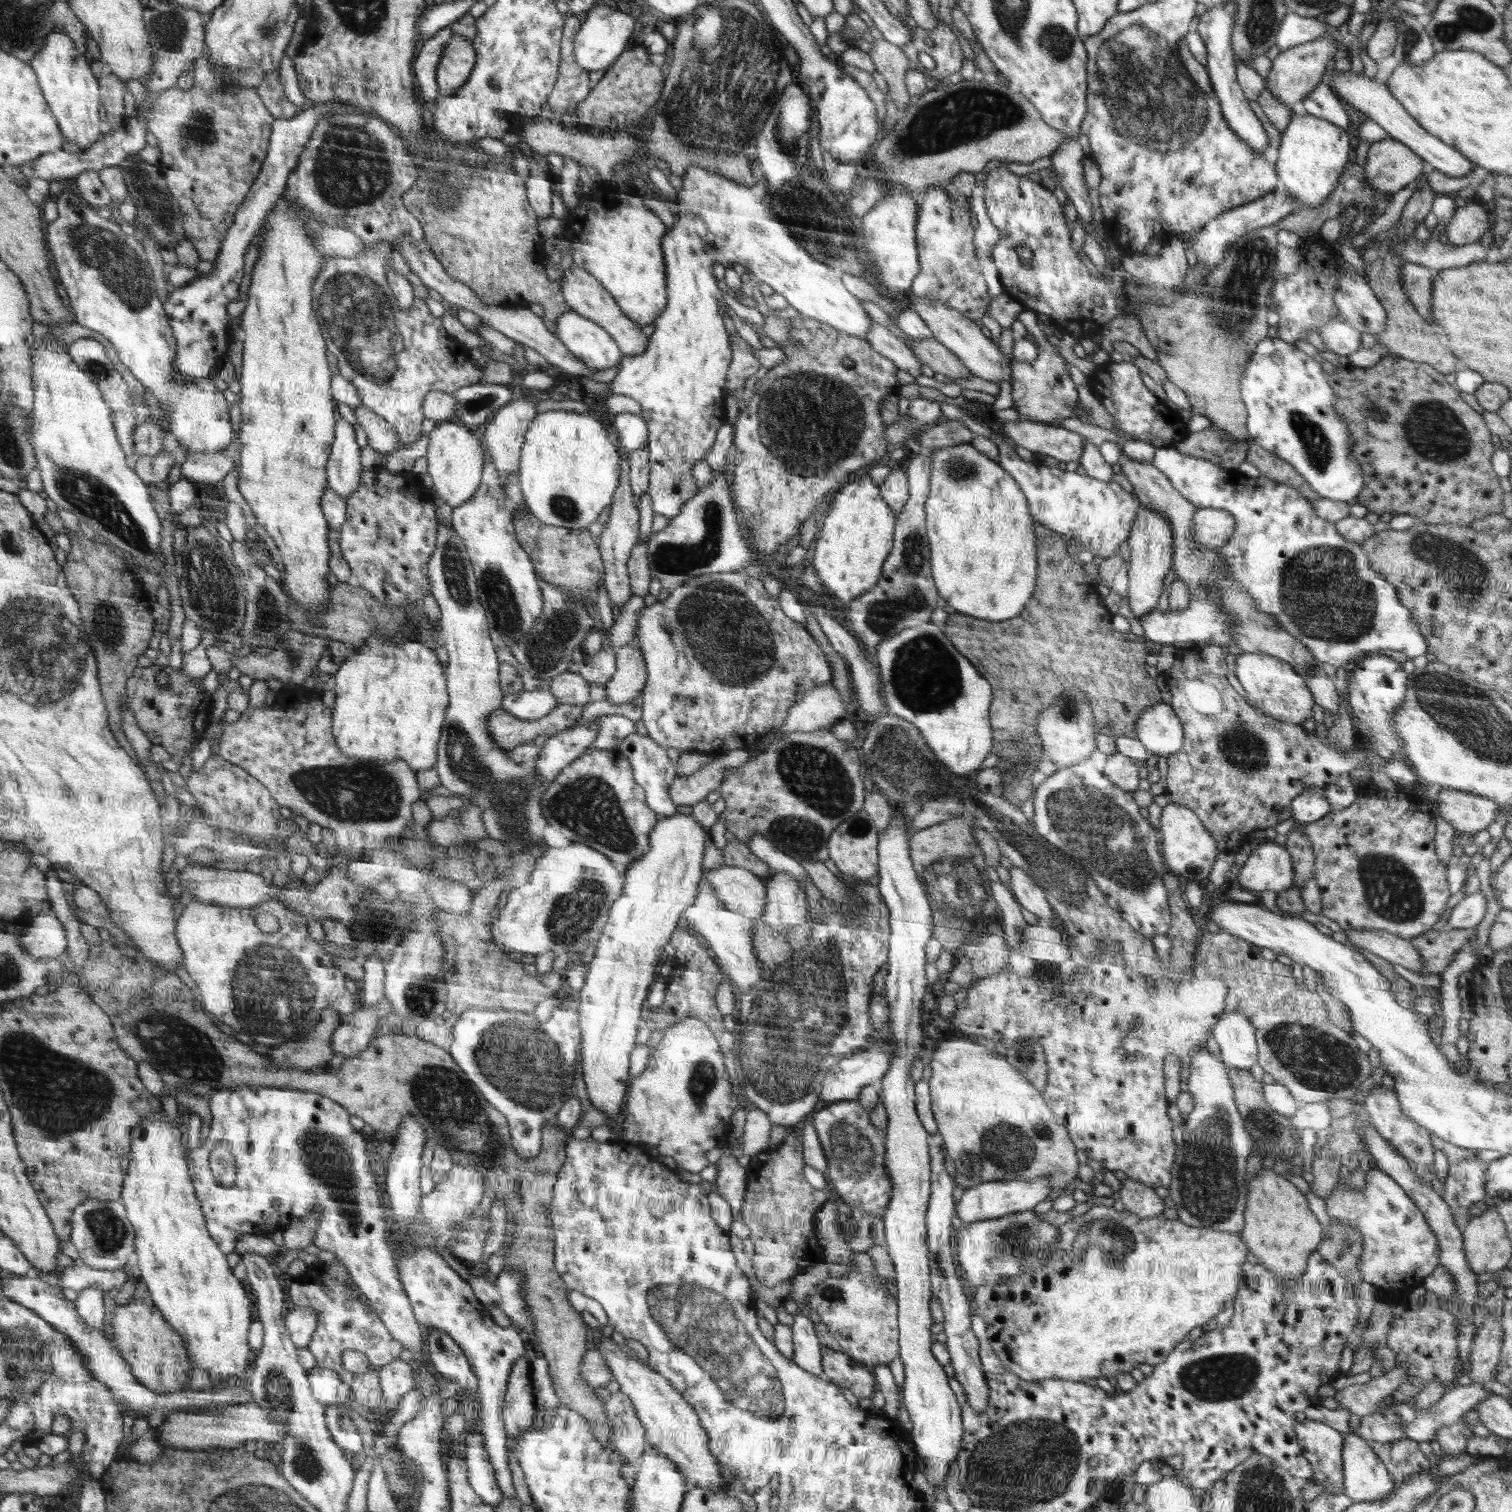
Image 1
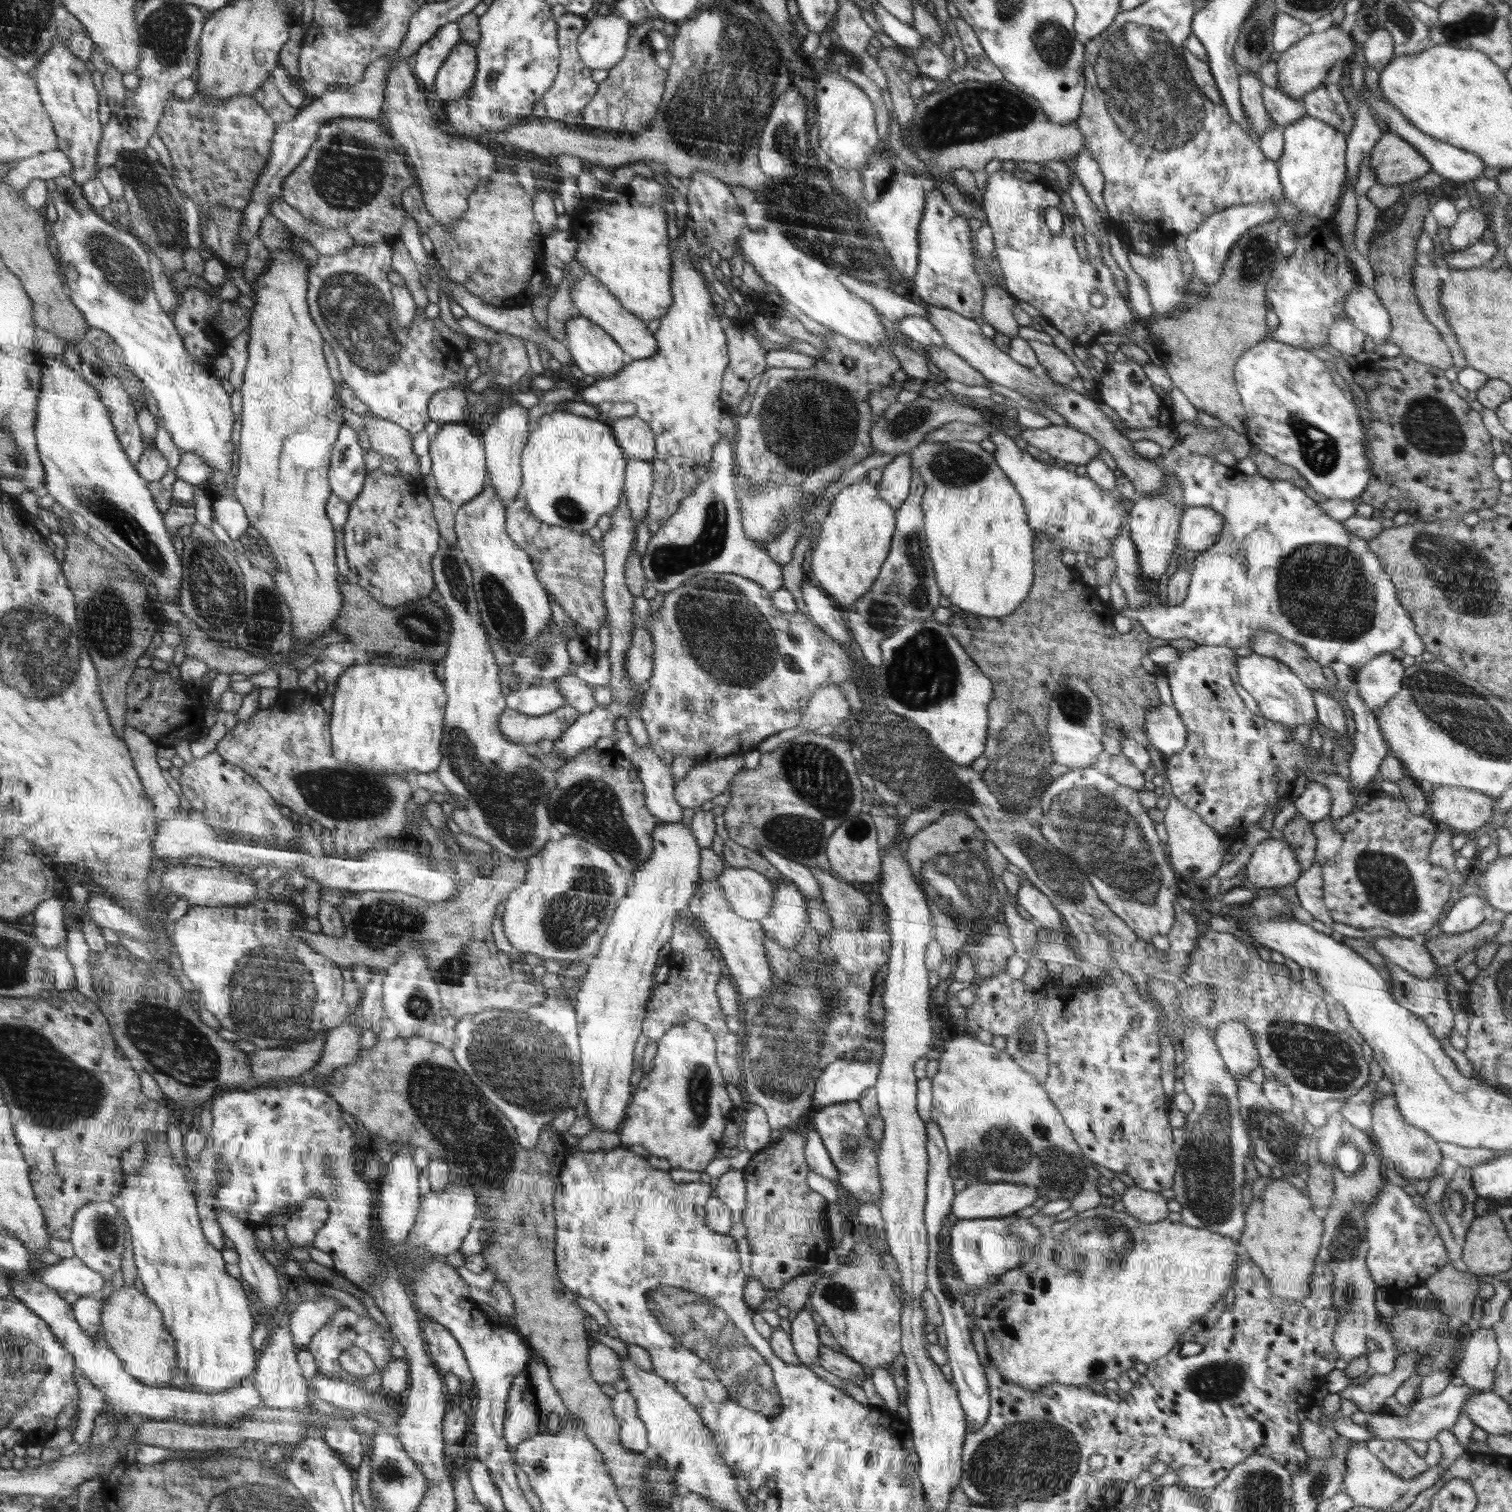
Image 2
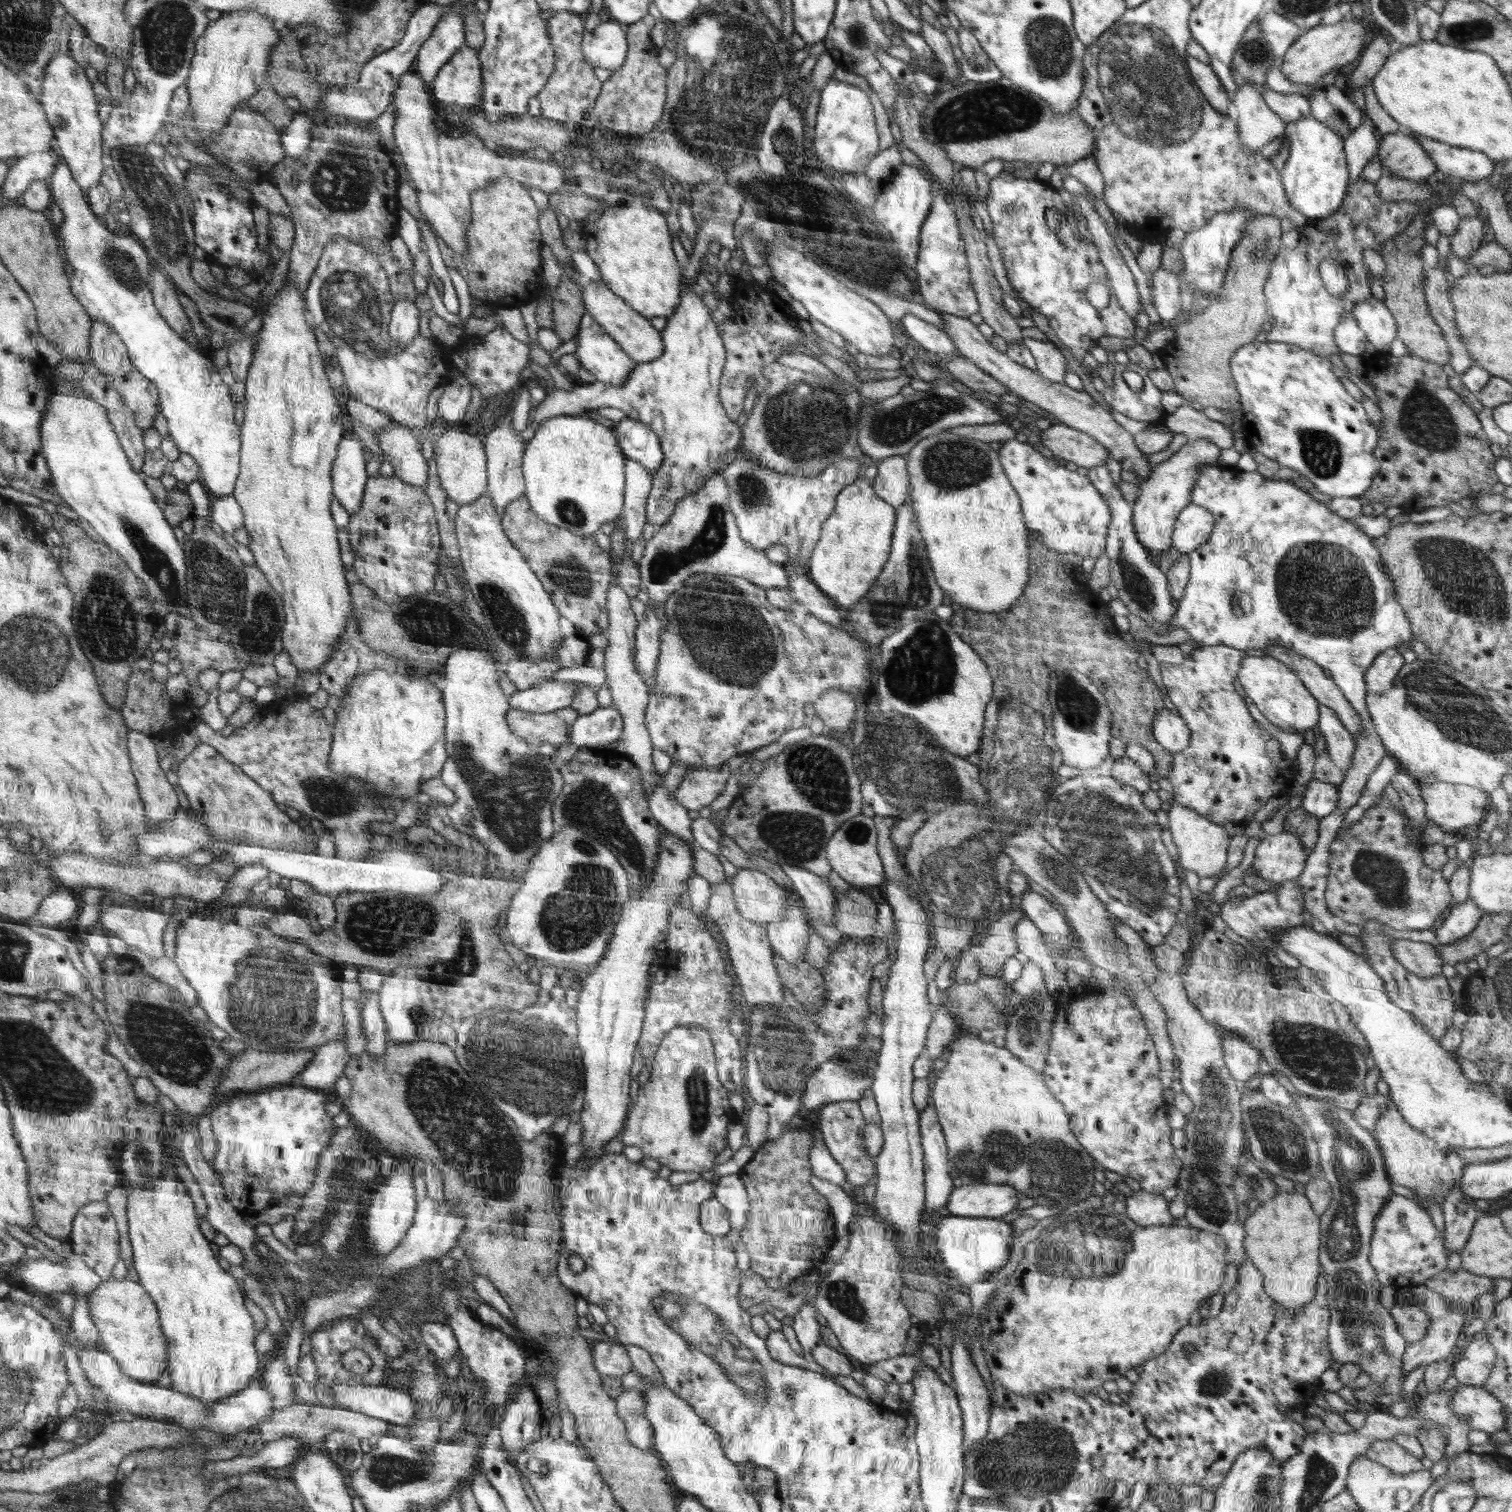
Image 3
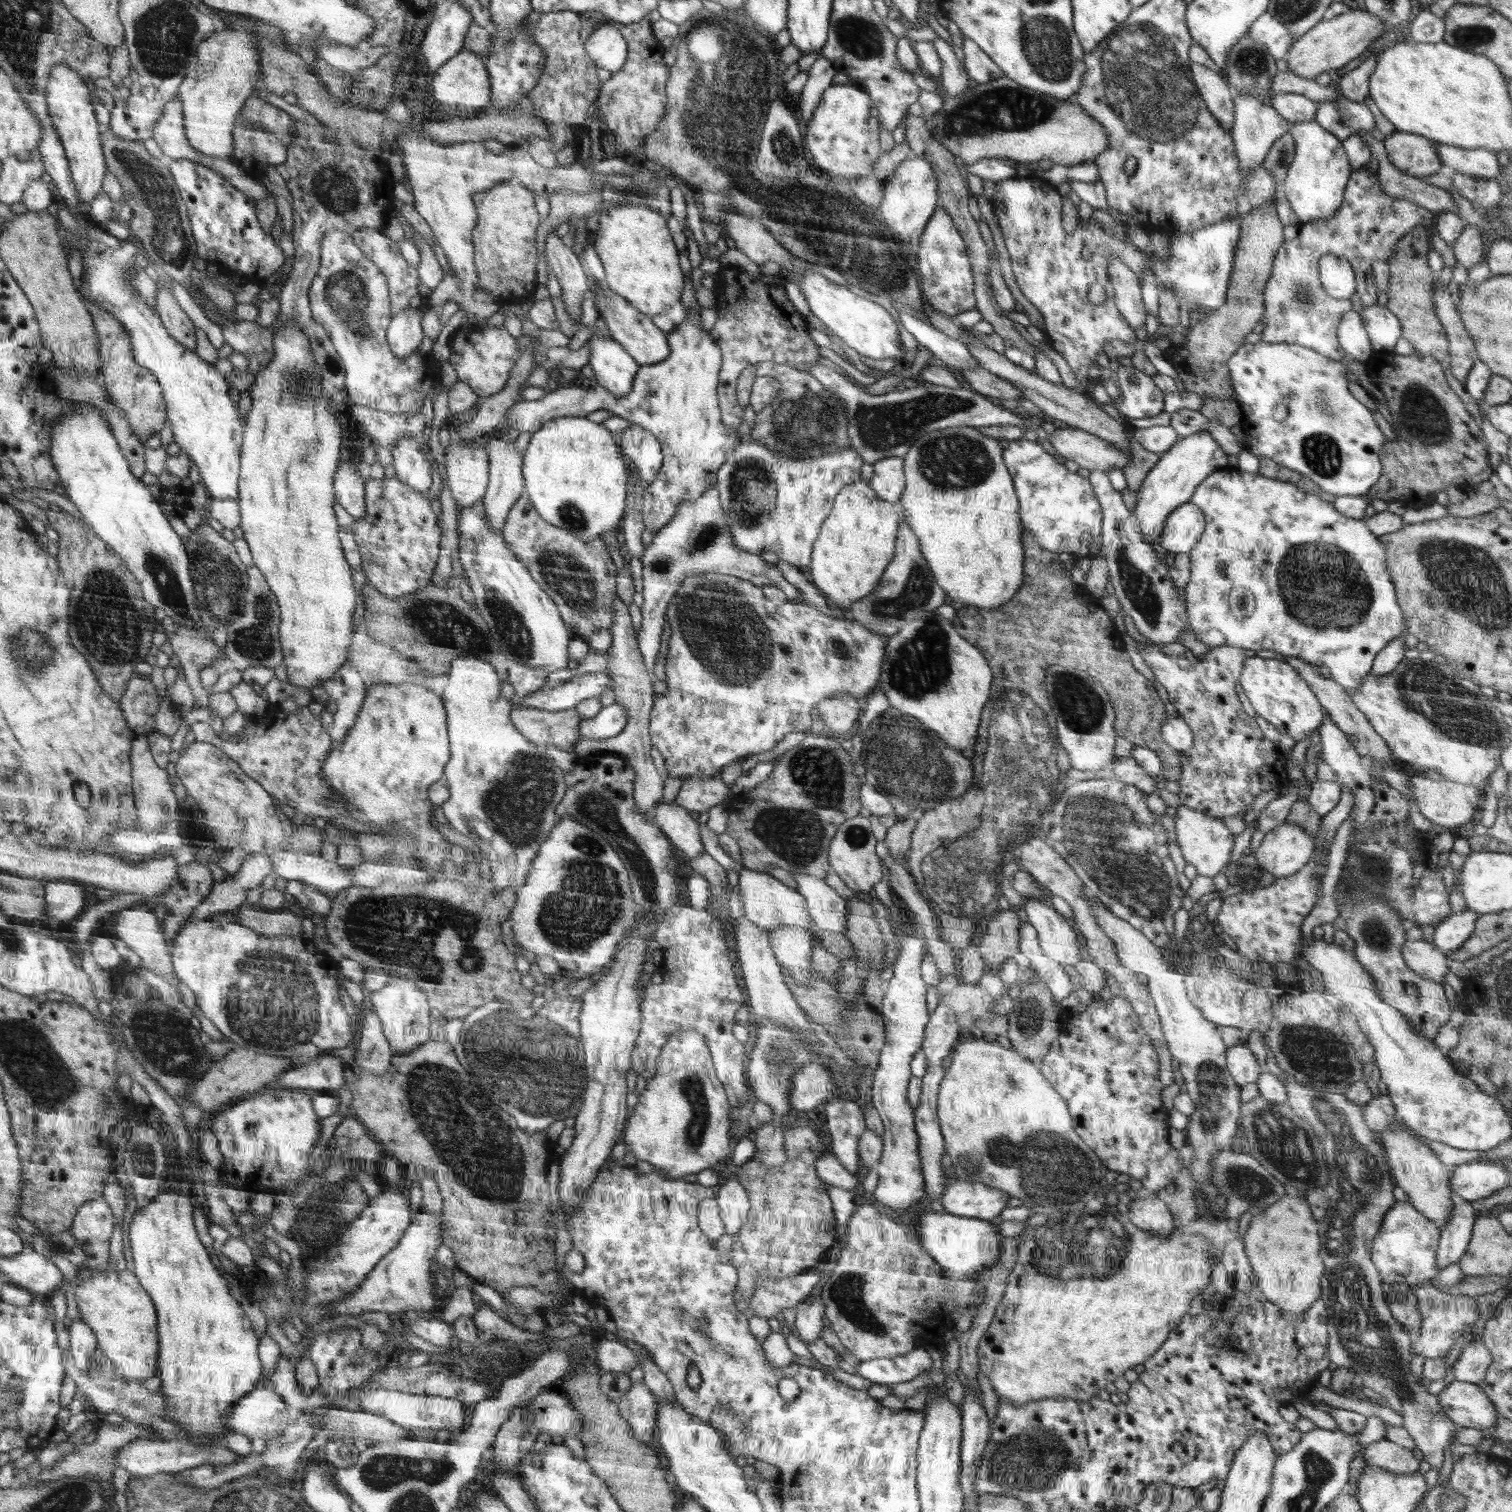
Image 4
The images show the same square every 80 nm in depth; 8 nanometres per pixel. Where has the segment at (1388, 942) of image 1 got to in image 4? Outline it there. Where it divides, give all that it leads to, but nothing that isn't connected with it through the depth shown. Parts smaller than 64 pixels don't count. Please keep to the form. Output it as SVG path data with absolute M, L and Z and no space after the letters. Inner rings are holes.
M1422 940L1408 941L1401 947L1402 959L1410 970L1424 979L1444 984L1444 977L1450 970L1450 961L1440 948Z

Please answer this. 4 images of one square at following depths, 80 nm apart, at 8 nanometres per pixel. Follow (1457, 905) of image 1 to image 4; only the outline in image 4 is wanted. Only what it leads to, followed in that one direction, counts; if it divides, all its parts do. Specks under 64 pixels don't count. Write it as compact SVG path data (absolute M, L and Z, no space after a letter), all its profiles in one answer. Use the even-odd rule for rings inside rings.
M1467 908L1466 912L1451 914L1435 926L1434 944L1445 954L1458 950L1459 946L1471 938L1479 914Z

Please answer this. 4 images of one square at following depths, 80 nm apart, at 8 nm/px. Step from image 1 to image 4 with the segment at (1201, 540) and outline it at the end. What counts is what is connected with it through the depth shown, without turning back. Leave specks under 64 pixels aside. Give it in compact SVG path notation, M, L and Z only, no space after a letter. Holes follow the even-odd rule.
M1190 500L1175 508L1166 519L1160 546L1167 552L1189 554L1205 528L1205 514Z

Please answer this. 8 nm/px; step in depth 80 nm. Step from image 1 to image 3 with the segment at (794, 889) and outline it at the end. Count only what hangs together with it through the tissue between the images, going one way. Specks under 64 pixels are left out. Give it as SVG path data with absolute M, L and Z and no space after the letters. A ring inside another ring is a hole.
M792 892L790 899L792 902L786 918L782 922L770 922L765 928L773 952L788 964L800 964L804 962L813 930L801 907L799 896Z

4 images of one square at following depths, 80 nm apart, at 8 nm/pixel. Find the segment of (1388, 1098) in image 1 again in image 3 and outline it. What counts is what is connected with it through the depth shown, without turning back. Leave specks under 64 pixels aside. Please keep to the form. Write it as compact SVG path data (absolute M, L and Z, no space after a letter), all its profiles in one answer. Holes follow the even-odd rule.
M1391 1100L1387 1102L1387 1107L1377 1120L1372 1134L1379 1144L1391 1183L1415 1189L1418 1191L1418 1200L1434 1198L1441 1206L1441 1196L1456 1182L1456 1178L1446 1166L1447 1156L1441 1145L1434 1139L1428 1138L1423 1132L1412 1128Z

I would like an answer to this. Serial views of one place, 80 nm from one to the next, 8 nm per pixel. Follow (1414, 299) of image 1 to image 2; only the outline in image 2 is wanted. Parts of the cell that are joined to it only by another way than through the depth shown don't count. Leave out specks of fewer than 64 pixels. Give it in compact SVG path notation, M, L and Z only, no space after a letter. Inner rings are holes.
M1434 264L1418 265L1412 271L1413 289L1418 299L1421 311L1424 316L1440 331L1442 338L1449 346L1449 351L1453 356L1453 366L1464 368L1467 362L1462 349L1458 346L1455 334L1448 324L1446 315L1439 301L1441 289L1438 269Z

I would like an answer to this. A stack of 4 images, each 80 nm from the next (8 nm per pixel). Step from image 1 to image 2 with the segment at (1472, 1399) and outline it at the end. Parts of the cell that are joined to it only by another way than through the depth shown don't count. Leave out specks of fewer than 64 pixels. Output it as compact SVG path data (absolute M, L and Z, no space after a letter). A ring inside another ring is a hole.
M1450 1384L1446 1389L1442 1390L1432 1398L1414 1401L1413 1406L1409 1410L1409 1415L1398 1417L1397 1413L1382 1410L1376 1414L1368 1415L1368 1424L1370 1428L1370 1440L1394 1440L1394 1439L1414 1439L1417 1441L1435 1440L1437 1435L1443 1430L1450 1430L1454 1423L1462 1414L1462 1407L1468 1401L1468 1397L1472 1395L1472 1389L1468 1386L1454 1386Z

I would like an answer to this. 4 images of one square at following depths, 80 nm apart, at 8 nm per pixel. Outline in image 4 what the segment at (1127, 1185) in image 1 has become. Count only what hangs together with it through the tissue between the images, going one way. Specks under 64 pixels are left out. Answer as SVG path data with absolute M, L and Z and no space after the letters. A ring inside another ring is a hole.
M1156 1195L1133 1200L1126 1215L1132 1224L1135 1224L1139 1229L1148 1231L1151 1236L1162 1235L1168 1238L1176 1228L1173 1215L1167 1204Z

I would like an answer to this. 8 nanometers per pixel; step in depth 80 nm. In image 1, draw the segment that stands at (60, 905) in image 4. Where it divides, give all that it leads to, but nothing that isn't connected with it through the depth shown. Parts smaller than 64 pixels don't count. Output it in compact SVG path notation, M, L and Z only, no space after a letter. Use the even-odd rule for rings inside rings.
M50 904L27 927L21 945L36 959L60 959L65 955L68 946L66 926Z

